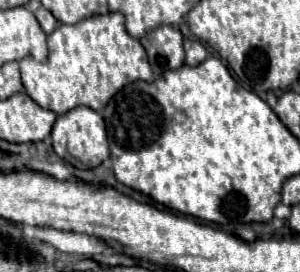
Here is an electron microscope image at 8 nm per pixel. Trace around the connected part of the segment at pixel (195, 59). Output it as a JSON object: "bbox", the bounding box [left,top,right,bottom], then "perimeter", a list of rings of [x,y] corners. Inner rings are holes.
{"bbox":[184,39,208,65],"perimeter":[[[192,39],[184,41],[184,51],[186,51],[186,65],[200,65],[208,57],[206,47],[200,41]]]}

